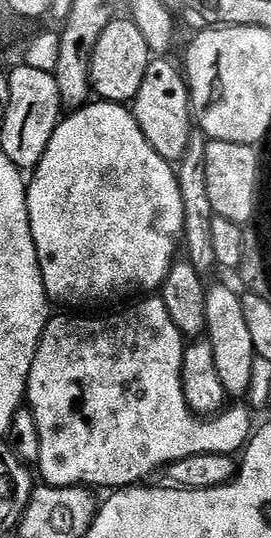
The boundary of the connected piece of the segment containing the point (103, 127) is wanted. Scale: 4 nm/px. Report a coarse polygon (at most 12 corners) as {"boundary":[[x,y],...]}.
{"boundary":[[125,105],[65,115],[27,190],[49,301],[163,285],[177,169]]}

